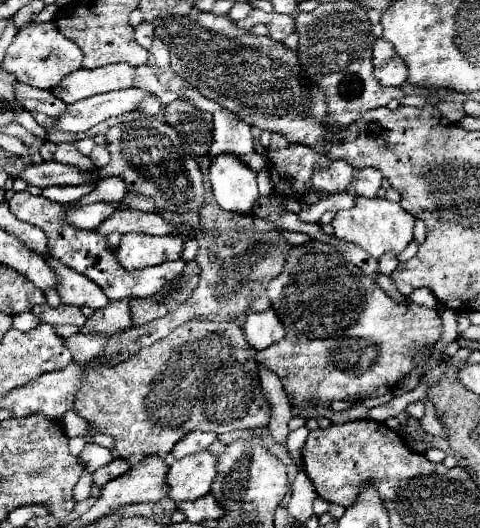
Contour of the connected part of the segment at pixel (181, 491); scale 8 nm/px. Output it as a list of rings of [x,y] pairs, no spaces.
[[[204,450],[200,454],[176,460],[166,474],[168,498],[172,502],[196,500],[210,492],[210,484],[216,472],[216,458]]]

